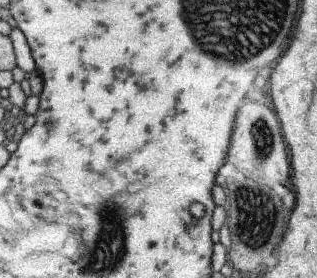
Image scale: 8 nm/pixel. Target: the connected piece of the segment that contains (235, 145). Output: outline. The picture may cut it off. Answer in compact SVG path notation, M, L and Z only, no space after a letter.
M246 102L240 106L234 130L230 136L230 146L226 150L226 162L222 162L222 170L218 170L226 182L252 180L258 184L284 184L288 180L288 160L284 150L284 140L280 136L280 126L276 122L274 112L258 102Z

